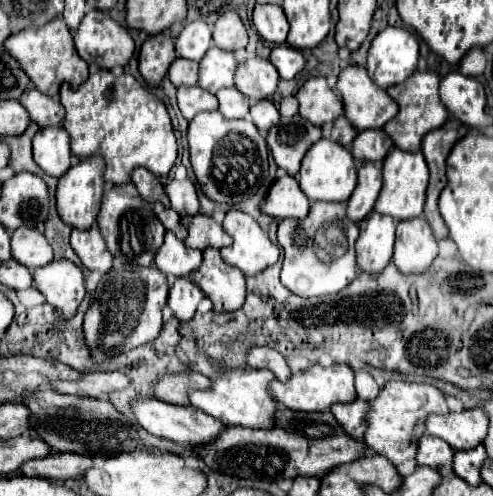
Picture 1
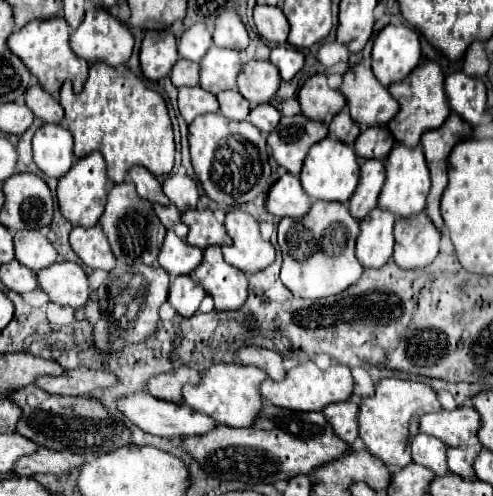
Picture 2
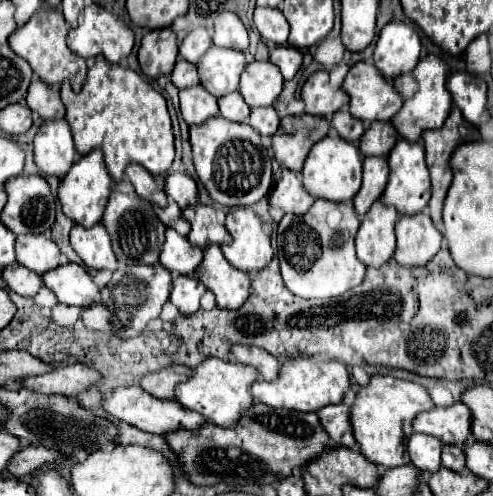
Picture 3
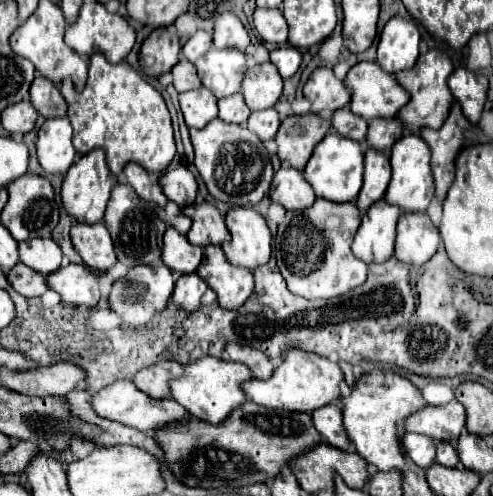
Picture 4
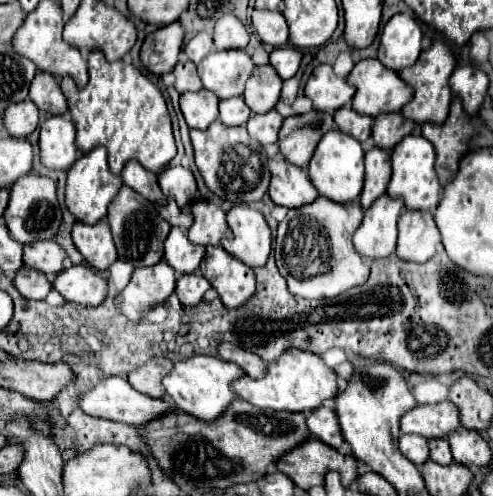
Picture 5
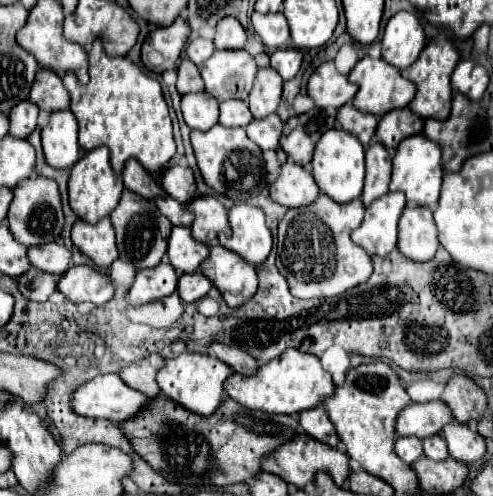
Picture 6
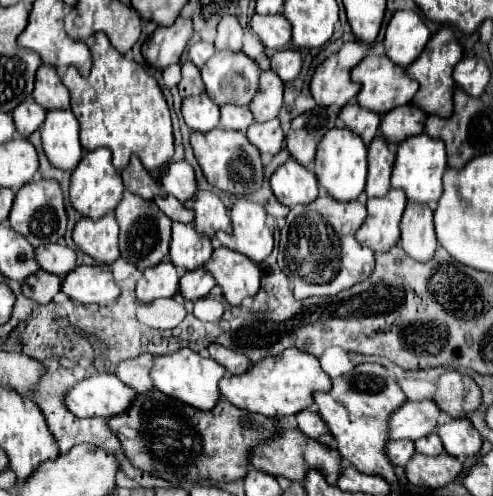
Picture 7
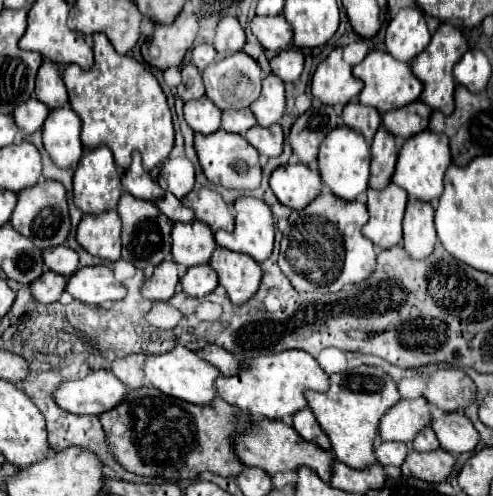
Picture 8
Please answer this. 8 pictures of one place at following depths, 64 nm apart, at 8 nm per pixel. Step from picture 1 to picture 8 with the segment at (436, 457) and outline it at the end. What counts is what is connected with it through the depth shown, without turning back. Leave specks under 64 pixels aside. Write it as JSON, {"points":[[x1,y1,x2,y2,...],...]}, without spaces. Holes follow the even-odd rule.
{"points":[[382,442,380,446,376,446,376,456,382,466,388,466,388,464,402,466,408,450,410,448,404,442]]}

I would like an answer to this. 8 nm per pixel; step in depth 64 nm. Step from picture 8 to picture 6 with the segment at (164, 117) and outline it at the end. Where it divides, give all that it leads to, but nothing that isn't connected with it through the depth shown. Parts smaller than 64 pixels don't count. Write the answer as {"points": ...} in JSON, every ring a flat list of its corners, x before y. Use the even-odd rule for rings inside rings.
{"points":[[100,40,92,44,88,62,90,82,86,86,82,86,76,76,72,76,72,72,62,78,64,88,70,94,70,110,78,120,80,148,94,150,98,146,106,146,110,150,112,170,116,174,122,172,128,158,140,160,148,172,164,168,176,154,176,144,172,138,172,122,160,84,146,76,128,58,106,56]]}

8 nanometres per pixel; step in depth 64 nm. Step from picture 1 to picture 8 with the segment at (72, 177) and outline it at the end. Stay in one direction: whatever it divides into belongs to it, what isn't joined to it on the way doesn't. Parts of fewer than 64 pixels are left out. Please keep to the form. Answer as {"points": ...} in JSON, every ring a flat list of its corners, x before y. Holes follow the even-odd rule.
{"points":[[98,146,94,150,88,150,76,172,74,172,74,204,84,212,98,216,102,212,110,212,116,208,120,194,122,194,122,184,120,184,120,168,114,164,114,156,108,146]]}

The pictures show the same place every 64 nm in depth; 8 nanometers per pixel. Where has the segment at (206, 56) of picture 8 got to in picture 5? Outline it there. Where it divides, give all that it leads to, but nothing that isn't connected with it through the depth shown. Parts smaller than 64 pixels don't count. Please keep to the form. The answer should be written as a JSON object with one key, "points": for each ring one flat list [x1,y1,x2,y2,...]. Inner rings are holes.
{"points":[[198,32,198,34,184,46,184,54,186,54,194,64,198,64,212,48,214,48,212,36,210,36,208,32]]}

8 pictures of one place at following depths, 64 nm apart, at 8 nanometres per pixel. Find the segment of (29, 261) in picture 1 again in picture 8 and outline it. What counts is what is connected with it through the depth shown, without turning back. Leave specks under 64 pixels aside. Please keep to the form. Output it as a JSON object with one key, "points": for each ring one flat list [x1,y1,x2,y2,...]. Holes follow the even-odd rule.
{"points":[[56,246,56,248,46,248,42,250,42,258,44,258,44,266,56,274,62,276,72,276,78,268,78,252,74,252,68,246]]}

